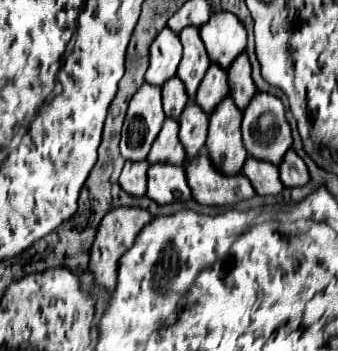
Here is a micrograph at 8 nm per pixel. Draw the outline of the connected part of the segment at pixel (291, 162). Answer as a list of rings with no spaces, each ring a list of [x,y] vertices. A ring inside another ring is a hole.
[[[288,150],[288,154],[284,156],[284,162],[278,168],[280,168],[280,180],[288,188],[306,186],[310,182],[308,168],[306,168],[306,164],[302,162],[302,158],[294,150]]]

